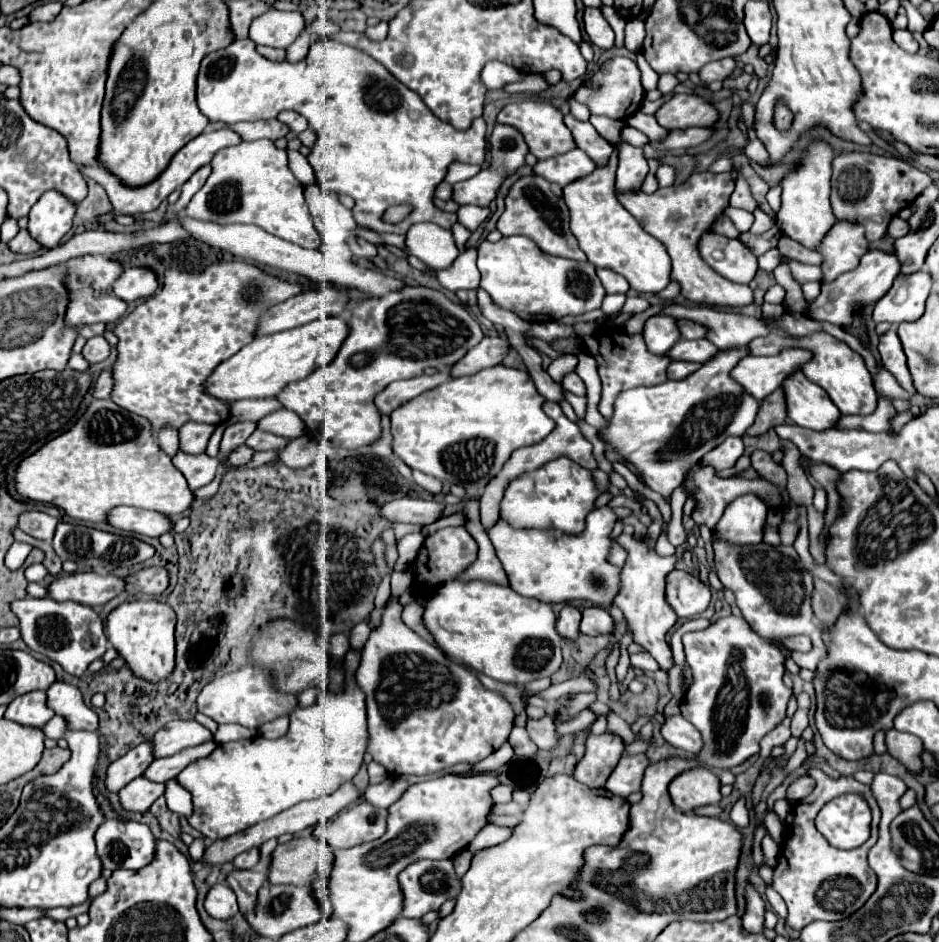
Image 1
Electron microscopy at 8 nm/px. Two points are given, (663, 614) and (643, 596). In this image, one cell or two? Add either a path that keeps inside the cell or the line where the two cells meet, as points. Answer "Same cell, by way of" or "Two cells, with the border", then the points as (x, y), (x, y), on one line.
Same cell, by way of (654, 603)

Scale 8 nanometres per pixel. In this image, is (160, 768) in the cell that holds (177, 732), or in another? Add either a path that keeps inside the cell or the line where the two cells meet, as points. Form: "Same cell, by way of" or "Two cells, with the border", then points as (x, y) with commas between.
Two cells, with the border (154, 759), (172, 757), (179, 751), (183, 751), (183, 749), (213, 741)

